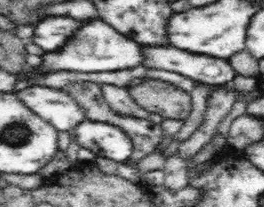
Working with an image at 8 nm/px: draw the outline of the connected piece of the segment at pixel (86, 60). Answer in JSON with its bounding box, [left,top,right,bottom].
[22,18,144,82]

